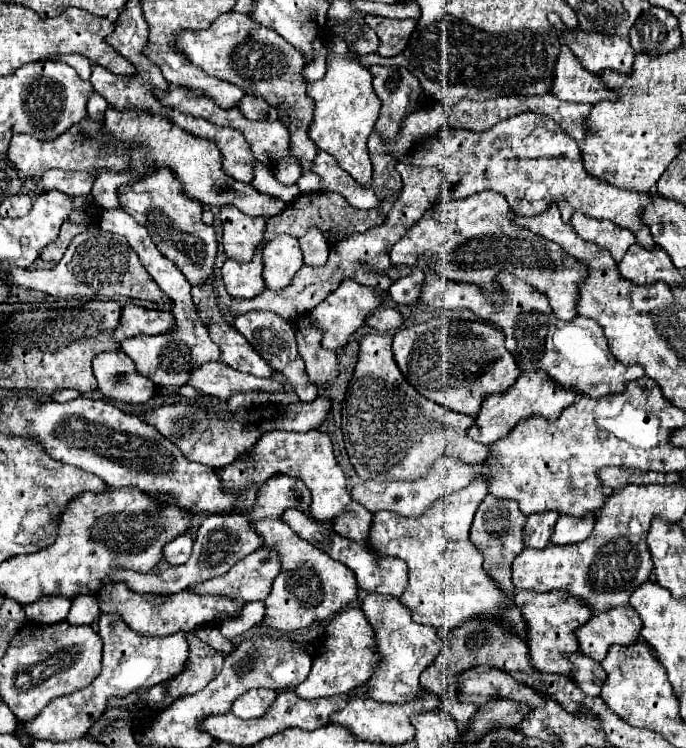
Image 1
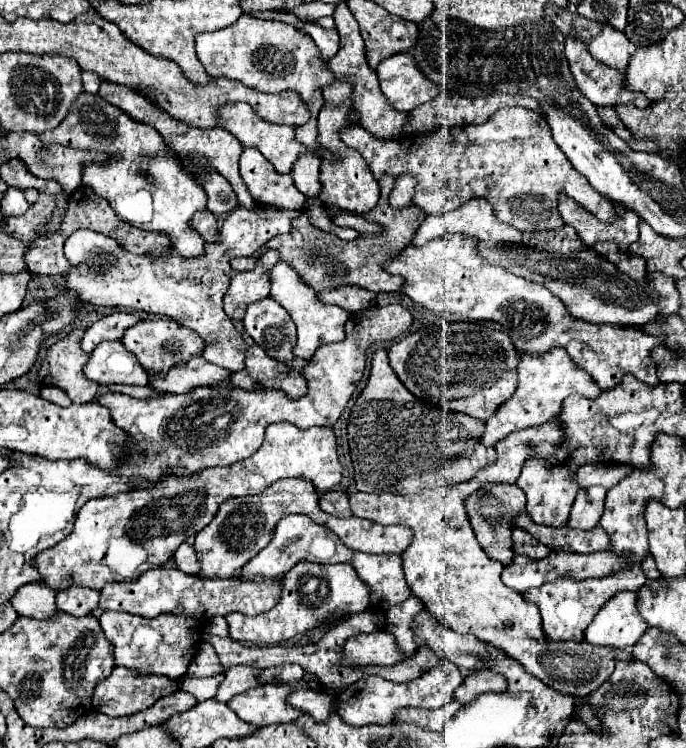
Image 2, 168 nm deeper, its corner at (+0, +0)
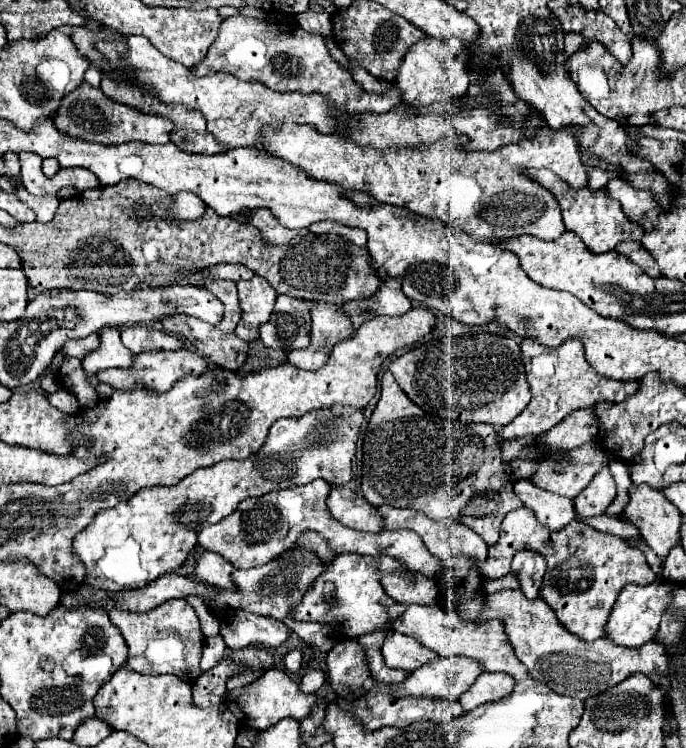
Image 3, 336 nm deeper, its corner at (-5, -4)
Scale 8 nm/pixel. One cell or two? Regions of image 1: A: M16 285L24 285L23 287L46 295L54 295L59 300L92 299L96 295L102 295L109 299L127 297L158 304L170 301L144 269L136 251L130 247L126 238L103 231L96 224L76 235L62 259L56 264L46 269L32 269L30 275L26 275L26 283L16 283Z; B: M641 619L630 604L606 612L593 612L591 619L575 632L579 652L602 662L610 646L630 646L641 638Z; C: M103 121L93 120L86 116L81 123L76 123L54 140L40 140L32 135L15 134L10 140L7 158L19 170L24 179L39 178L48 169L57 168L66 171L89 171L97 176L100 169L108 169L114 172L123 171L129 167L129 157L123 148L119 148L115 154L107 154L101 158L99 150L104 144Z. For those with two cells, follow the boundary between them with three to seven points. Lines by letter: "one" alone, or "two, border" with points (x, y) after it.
A: one
B: one
C: one

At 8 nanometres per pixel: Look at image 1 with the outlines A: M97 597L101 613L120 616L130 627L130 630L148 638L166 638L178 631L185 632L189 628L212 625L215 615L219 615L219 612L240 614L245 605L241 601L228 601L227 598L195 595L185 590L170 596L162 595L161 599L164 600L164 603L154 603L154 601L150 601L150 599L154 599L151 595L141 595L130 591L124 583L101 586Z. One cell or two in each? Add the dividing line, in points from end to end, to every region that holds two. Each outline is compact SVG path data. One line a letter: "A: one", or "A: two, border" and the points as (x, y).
A: one

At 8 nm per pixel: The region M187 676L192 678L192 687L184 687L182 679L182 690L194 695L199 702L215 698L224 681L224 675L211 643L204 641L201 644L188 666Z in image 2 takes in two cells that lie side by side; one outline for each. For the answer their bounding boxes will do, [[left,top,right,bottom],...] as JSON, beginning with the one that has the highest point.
[[187,641,223,678],[182,675,224,702]]

